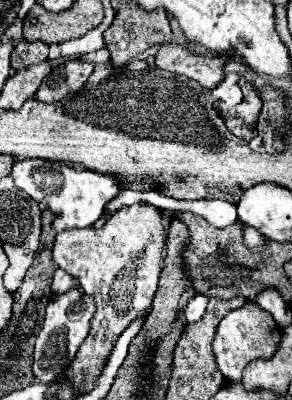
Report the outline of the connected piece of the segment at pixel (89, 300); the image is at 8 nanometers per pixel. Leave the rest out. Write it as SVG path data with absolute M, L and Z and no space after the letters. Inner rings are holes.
M73 287L67 293L57 295L47 305L47 315L45 315L45 321L43 321L43 329L41 329L41 333L35 341L35 353L33 353L33 373L39 381L53 383L61 373L67 371L69 363L77 355L79 345L89 335L93 315L95 315L93 297L79 291L79 287Z

